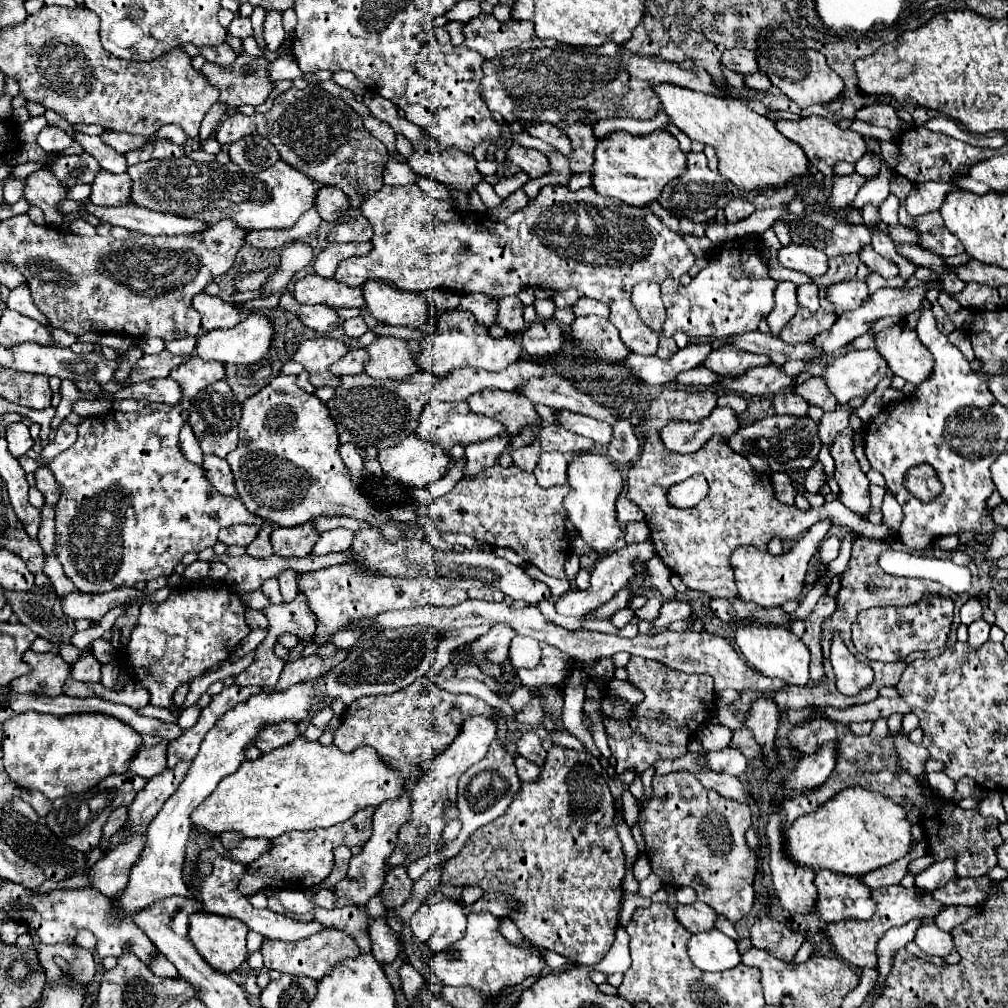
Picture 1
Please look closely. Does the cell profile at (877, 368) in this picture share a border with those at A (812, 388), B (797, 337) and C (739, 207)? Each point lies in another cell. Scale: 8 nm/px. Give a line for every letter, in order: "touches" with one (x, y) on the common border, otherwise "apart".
A: touches (830, 390)
B: apart
C: apart

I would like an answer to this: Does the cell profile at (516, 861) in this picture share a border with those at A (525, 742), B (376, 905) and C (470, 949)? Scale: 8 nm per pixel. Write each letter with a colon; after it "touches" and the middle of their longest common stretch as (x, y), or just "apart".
A: touches (544, 760)
B: apart
C: touches (537, 945)

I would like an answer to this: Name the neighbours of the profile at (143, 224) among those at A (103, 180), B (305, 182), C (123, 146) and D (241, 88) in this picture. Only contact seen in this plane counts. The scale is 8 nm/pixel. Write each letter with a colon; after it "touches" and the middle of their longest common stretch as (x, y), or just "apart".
A: touches (109, 206)
B: touches (171, 213)
C: apart
D: apart

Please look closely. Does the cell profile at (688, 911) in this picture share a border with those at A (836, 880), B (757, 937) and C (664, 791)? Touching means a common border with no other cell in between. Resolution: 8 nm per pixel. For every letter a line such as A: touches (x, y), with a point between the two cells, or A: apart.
A: apart
B: apart
C: touches (708, 905)

